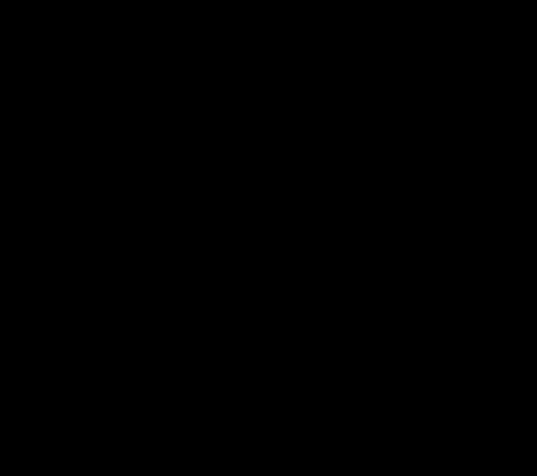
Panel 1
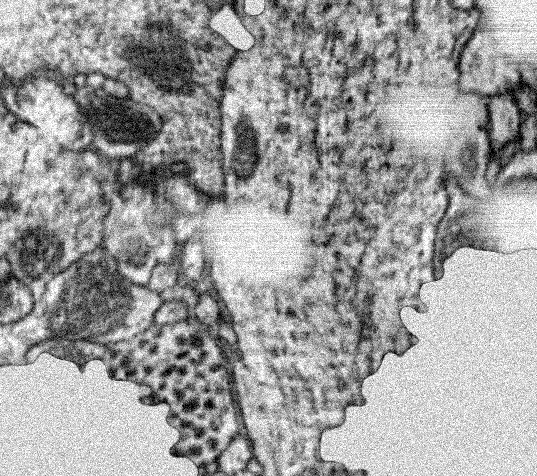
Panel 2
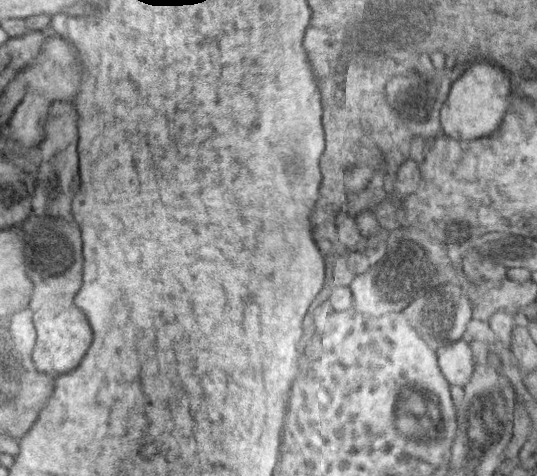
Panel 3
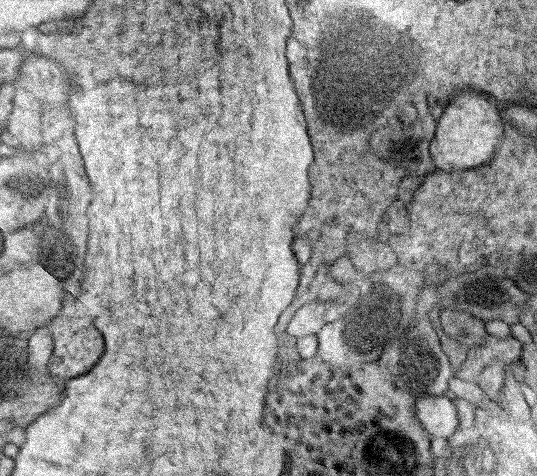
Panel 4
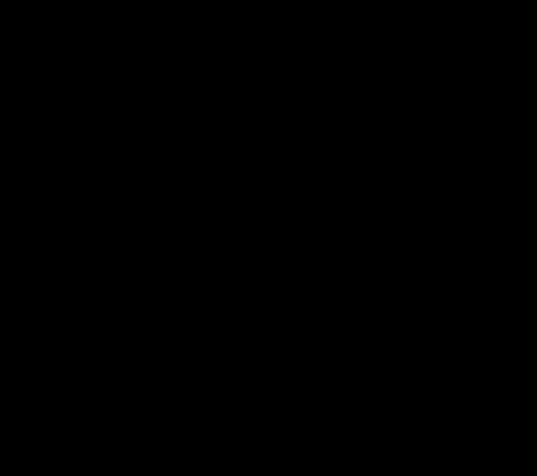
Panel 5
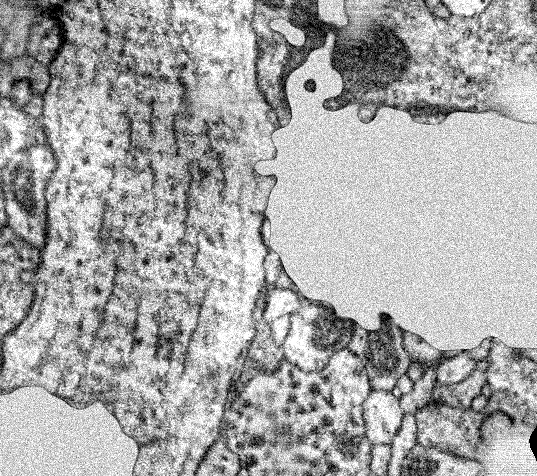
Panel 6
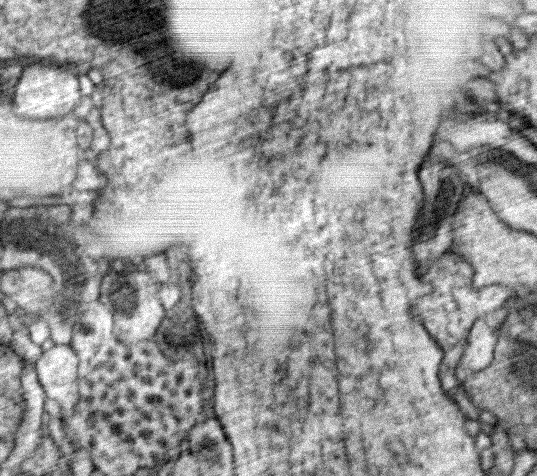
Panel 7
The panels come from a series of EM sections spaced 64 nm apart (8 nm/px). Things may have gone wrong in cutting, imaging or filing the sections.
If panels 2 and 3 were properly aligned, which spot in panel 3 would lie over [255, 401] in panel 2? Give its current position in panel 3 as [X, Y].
[264, 438]

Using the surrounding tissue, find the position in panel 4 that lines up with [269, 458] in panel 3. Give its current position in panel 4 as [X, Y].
[272, 469]

